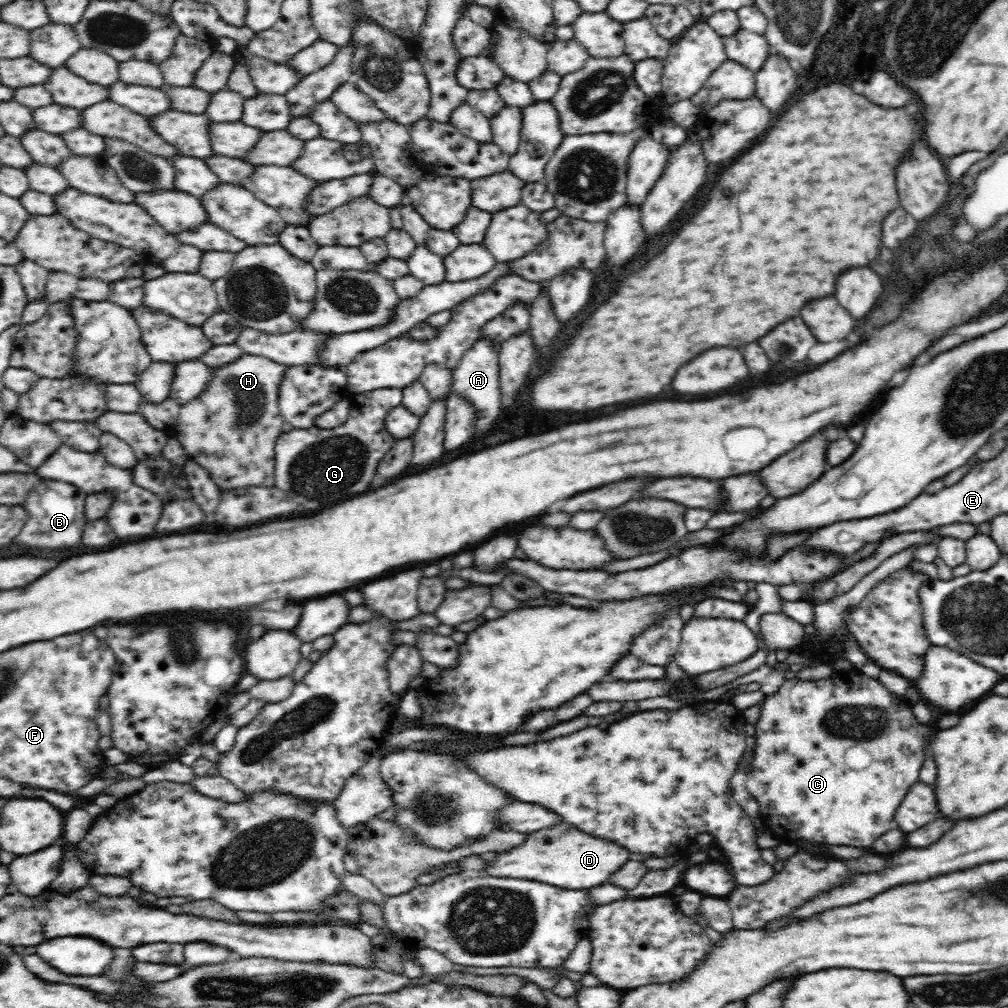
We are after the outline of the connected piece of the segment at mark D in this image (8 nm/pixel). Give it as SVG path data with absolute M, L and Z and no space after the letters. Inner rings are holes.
M563 821L560 824L528 833L528 838L520 846L509 851L500 852L499 857L493 862L488 862L488 868L484 872L480 872L480 874L481 876L522 878L529 881L544 882L561 889L590 889L601 883L606 883L608 876L612 876L616 870L620 870L624 866L625 862L629 861L630 853L628 849L624 849L624 847L608 841L608 839L594 837L578 829L578 827Z

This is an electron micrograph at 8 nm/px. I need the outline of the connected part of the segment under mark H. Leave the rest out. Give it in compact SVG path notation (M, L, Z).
M244 354L240 356L236 362L232 364L226 364L226 366L220 366L220 368L214 368L214 374L212 374L212 380L210 384L206 386L206 390L201 392L196 398L190 400L185 405L181 405L178 415L176 416L176 424L171 429L170 433L173 435L184 447L184 452L188 453L189 462L194 461L200 467L208 471L208 476L212 478L212 481L216 483L222 490L244 488L244 487L274 487L274 446L276 440L283 433L282 426L284 426L283 416L280 414L279 409L279 386L283 381L285 370L288 366L278 364L269 358L260 358L260 356L250 356L250 354Z

